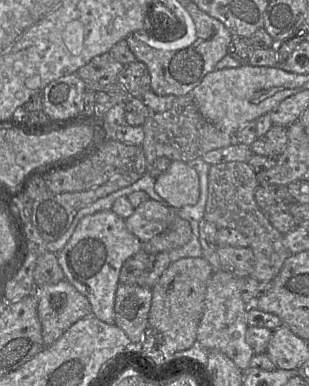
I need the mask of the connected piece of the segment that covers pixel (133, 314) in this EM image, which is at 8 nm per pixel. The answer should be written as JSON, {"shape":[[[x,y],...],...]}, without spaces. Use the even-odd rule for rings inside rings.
{"shape":[[[119,283],[115,293],[115,324],[121,328],[132,344],[140,344],[148,327],[152,301],[152,288]]]}

